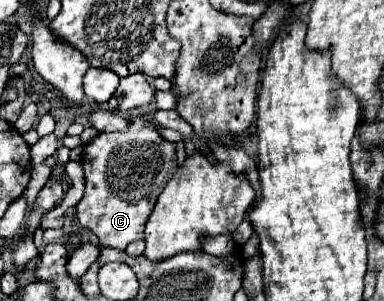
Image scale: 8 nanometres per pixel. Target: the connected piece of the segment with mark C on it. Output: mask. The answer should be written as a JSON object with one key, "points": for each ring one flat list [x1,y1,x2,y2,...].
{"points":[[132,118,124,132,98,134,88,144,84,144,80,162,86,176,86,192,80,204,76,206,78,222,98,238,100,246,110,246,116,250,124,250,130,242,144,238,144,226,152,214,152,208,160,192,164,190,164,184,170,180,172,172,178,168,176,146,160,136,156,124,142,118]]}

